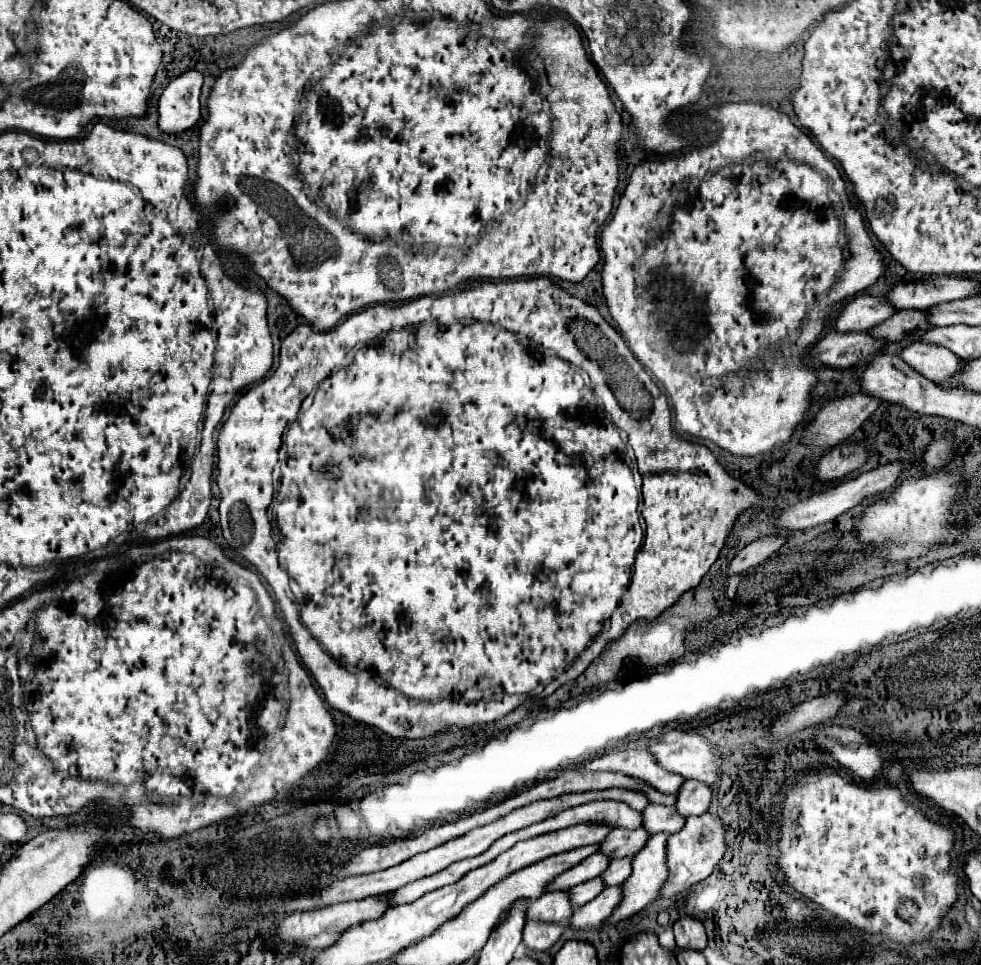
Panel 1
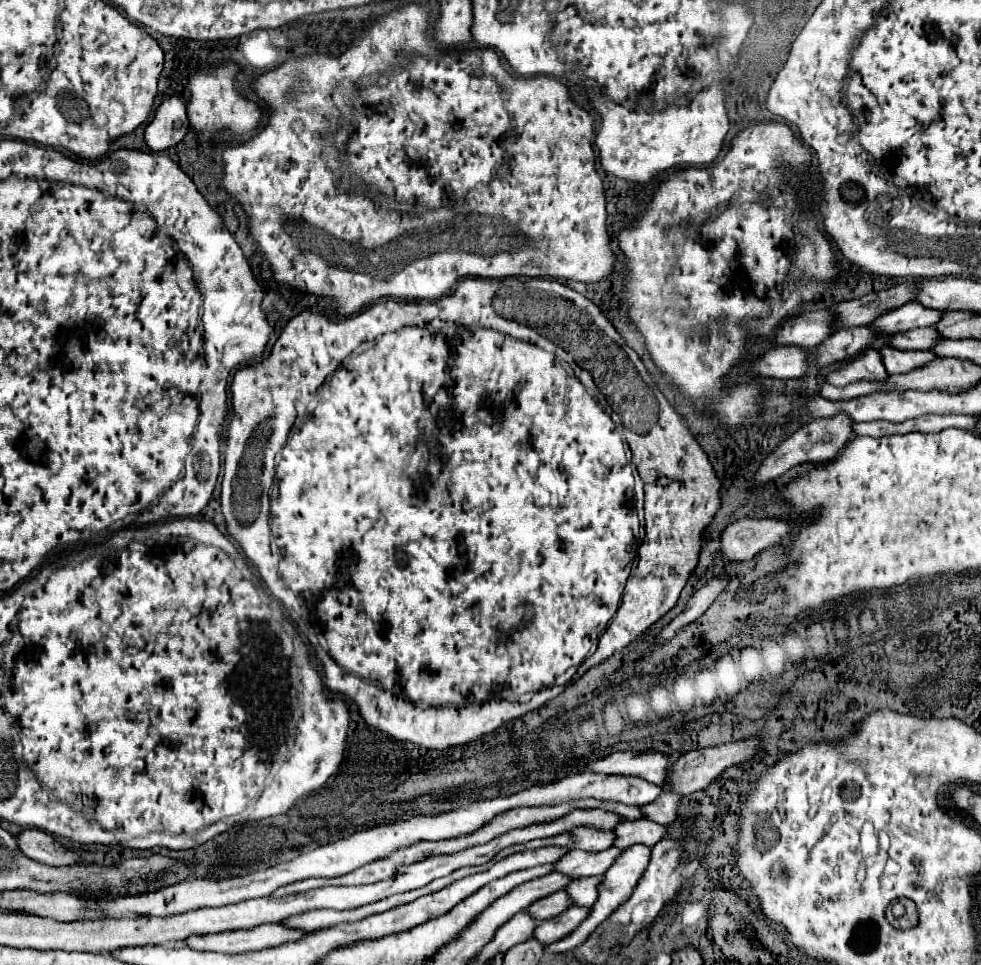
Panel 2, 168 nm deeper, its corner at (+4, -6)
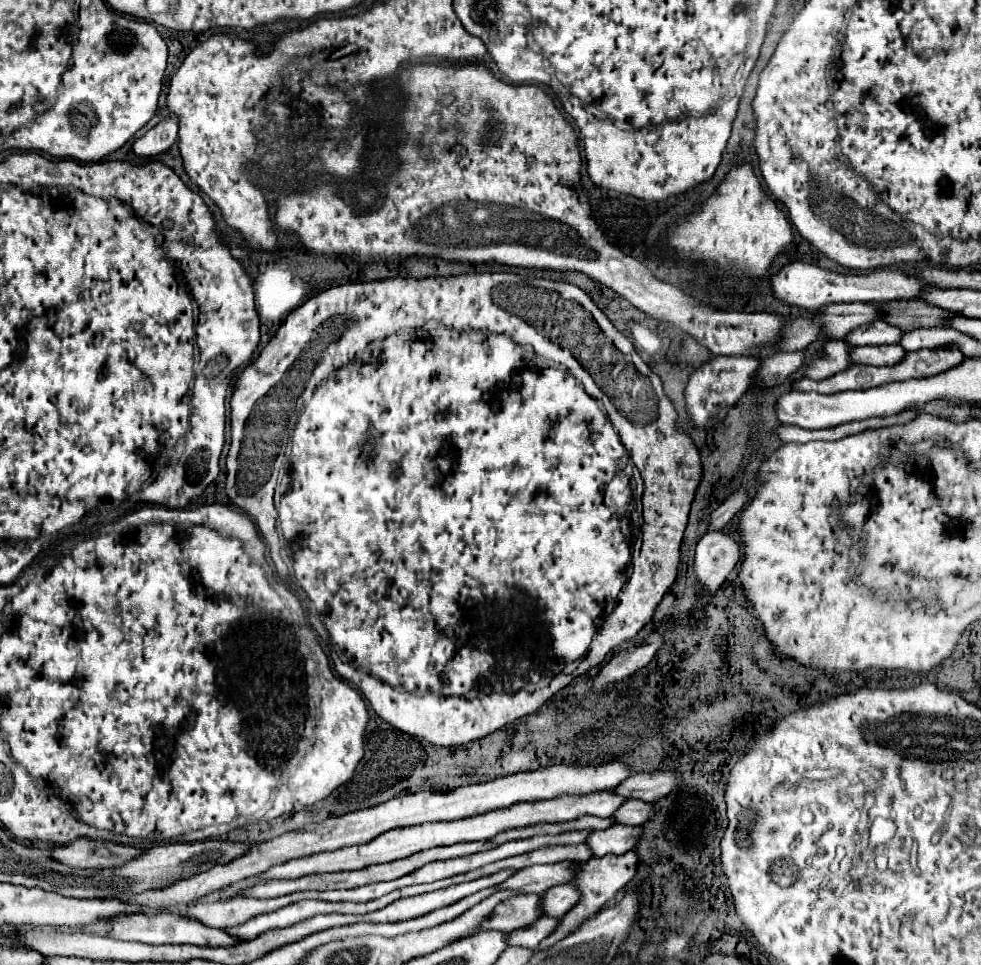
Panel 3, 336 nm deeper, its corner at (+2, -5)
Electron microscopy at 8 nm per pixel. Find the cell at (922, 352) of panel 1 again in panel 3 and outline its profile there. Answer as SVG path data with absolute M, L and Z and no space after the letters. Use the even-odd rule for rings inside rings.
M880 345L880 347L854 347L852 349L852 361L862 365L874 365L874 367L886 367L896 365L904 359L906 351L902 345Z

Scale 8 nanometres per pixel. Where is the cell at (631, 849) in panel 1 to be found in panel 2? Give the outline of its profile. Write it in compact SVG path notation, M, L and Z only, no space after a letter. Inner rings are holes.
M610 846L608 850L602 850L602 852L570 850L558 862L554 862L554 872L570 874L570 878L584 878L586 874L602 876L620 852L622 850L614 848L614 846Z

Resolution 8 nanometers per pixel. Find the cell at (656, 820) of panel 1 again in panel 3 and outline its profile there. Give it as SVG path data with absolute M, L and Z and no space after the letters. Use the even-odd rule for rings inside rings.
M612 825L604 831L594 831L586 843L592 847L594 855L598 855L598 857L604 857L608 853L624 855L626 851L632 851L636 847L640 837L642 837L640 827Z

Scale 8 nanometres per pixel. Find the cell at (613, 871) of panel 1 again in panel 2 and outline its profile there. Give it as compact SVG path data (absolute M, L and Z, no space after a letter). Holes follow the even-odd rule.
M590 876L590 878L578 878L572 880L570 886L566 886L566 892L570 892L570 898L574 898L574 906L592 906L598 898L598 884L602 882L602 876Z

